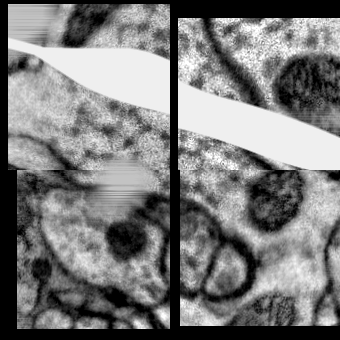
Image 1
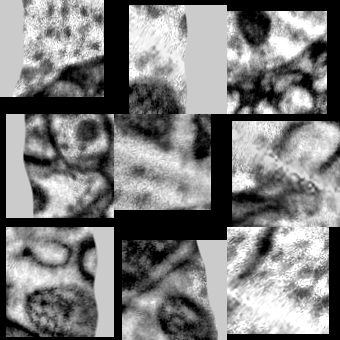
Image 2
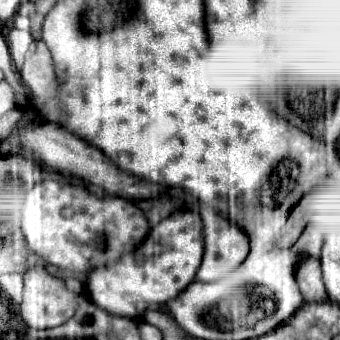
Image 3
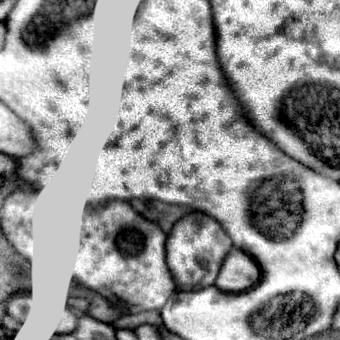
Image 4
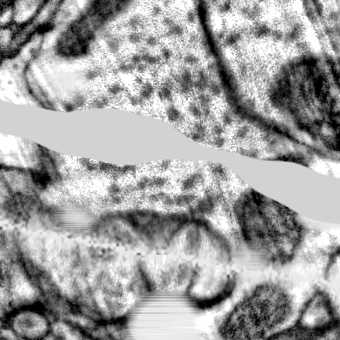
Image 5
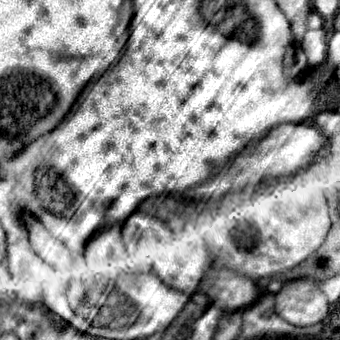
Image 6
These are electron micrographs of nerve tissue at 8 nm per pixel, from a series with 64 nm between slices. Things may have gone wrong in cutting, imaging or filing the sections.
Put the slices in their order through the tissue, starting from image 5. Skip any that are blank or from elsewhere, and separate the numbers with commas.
5, 4, 1, 2, 6, 3

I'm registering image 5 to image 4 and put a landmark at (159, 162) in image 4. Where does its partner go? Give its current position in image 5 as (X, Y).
(156, 176)

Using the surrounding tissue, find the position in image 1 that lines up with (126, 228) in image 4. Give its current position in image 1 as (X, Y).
(125, 223)

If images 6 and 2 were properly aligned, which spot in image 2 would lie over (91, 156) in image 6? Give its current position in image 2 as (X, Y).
(32, 20)

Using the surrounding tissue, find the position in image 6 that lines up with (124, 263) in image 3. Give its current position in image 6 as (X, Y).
(224, 259)

